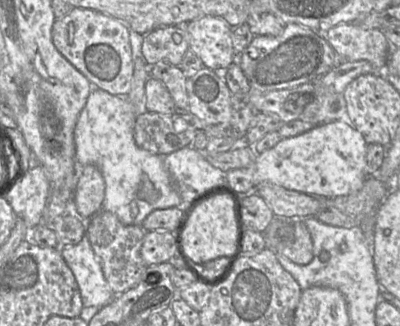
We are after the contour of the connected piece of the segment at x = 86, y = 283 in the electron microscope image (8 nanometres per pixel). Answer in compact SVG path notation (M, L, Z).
M86 234L77 245L60 246L60 251L75 276L84 307L102 308L115 298Z

